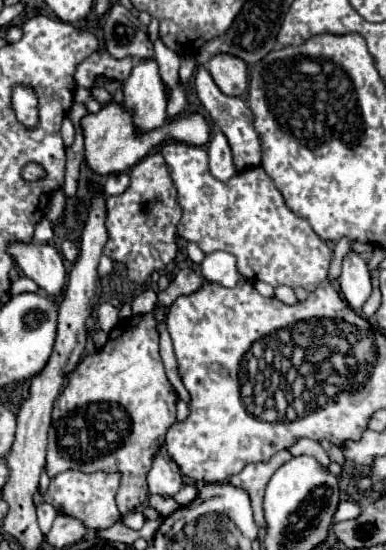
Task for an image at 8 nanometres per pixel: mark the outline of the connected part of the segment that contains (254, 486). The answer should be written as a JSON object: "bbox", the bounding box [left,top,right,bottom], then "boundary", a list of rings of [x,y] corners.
{"bbox":[231,451,293,527],"boundary":[[[279,451],[277,455],[273,455],[267,463],[253,463],[253,465],[247,465],[239,475],[235,475],[231,479],[231,483],[243,491],[249,493],[251,497],[251,507],[253,507],[253,517],[255,517],[255,523],[259,527],[265,527],[265,519],[263,519],[263,491],[267,487],[267,481],[269,477],[283,465],[291,459],[293,455],[289,451]]]}

